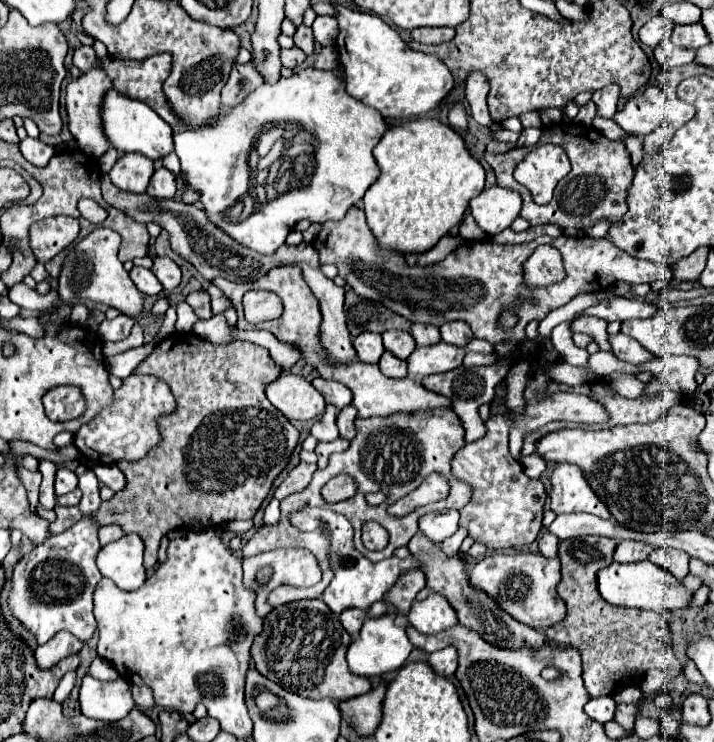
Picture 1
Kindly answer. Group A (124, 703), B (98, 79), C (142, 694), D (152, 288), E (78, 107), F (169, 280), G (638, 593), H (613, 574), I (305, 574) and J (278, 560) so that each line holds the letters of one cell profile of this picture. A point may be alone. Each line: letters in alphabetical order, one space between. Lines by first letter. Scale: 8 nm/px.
A
B E
C
D
F
G H
I J

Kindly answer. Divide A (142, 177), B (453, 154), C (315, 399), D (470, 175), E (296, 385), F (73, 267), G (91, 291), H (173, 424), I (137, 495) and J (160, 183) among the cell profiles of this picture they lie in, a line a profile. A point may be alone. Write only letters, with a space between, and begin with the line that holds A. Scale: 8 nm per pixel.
A
B D
C E
F G
H I
J

